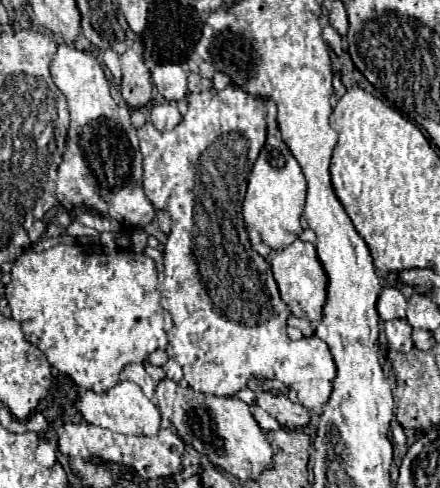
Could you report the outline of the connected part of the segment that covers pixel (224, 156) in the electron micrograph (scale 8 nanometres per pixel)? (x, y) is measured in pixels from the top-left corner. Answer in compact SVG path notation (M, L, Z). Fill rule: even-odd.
M226 86L224 90L218 92L210 92L210 94L188 94L188 112L182 116L182 122L170 130L170 132L160 132L152 126L152 122L146 122L142 128L138 128L138 138L140 138L140 150L144 156L144 192L148 196L148 200L154 204L154 208L166 210L172 218L172 230L168 234L168 242L164 246L164 270L160 276L160 294L162 294L162 308L166 312L170 312L172 320L174 320L174 328L168 332L168 356L172 360L176 360L182 370L184 370L184 380L190 384L192 390L202 392L202 394L214 394L214 396L234 396L238 390L246 388L246 380L252 376L260 376L264 380L276 378L282 384L286 384L286 388L292 388L298 392L298 402L306 408L318 408L324 406L330 392L332 392L332 380L336 376L336 366L332 360L332 354L326 346L326 342L322 342L318 336L314 338L302 338L302 340L290 340L286 334L286 320L288 320L288 306L280 300L280 296L276 296L274 292L268 290L268 262L258 256L252 248L250 248L250 240L248 240L248 232L246 226L242 222L242 200L246 194L246 184L248 184L248 174L266 142L266 106L262 106L262 100L256 96L250 96L248 92L236 88L236 86Z

